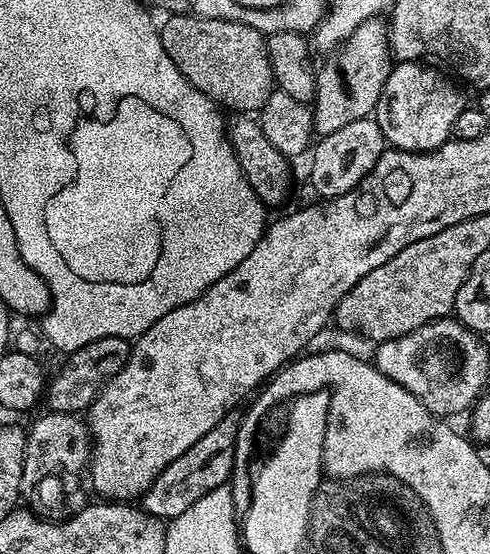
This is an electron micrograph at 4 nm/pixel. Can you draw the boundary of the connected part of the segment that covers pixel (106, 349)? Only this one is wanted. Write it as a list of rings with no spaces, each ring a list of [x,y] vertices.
[[[110,337],[97,339],[77,352],[70,354],[67,361],[55,373],[55,378],[48,380],[45,385],[45,405],[52,413],[82,414],[91,408],[95,396],[107,386],[125,367],[131,357],[132,342],[126,337]]]

